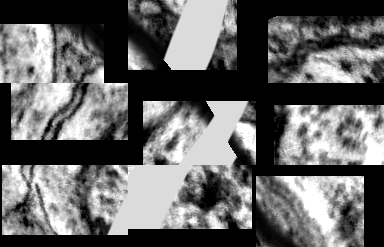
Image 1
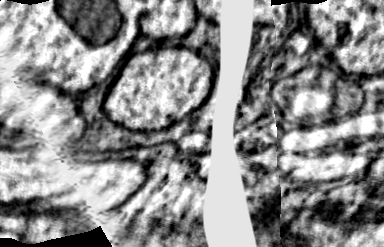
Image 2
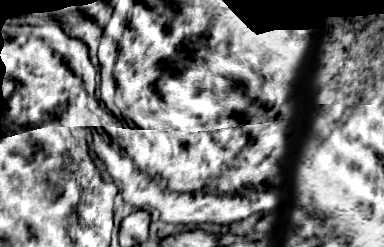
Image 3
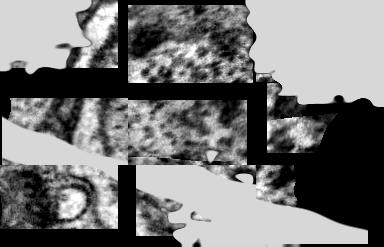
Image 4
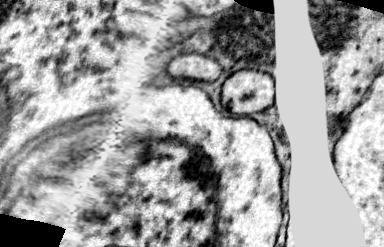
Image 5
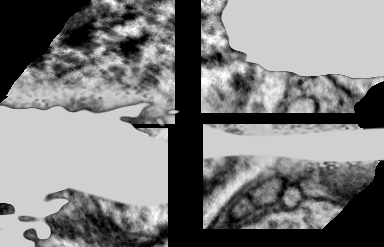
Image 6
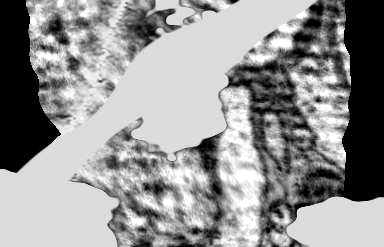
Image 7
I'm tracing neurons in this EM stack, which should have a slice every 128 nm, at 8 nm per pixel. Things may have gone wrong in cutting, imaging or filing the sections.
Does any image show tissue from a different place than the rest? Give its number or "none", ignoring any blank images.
2

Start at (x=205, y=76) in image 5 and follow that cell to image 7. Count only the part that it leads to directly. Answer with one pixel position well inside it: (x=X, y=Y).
(x=275, y=140)

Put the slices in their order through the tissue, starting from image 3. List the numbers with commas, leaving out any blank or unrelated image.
3, 4, 6, 7, 1, 5

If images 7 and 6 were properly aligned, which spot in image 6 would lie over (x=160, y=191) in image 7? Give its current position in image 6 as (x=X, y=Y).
(x=165, y=50)

